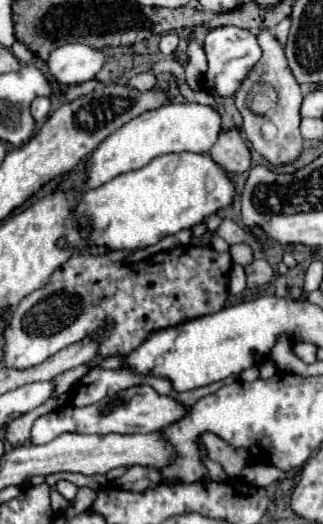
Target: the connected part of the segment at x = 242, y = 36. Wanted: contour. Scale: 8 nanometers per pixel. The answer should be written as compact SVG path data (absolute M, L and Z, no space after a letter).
M218 27L212 29L204 39L204 53L208 57L208 71L206 71L206 91L218 93L222 97L234 95L242 83L242 79L248 75L248 71L258 63L262 49L256 41L256 35L242 27Z

